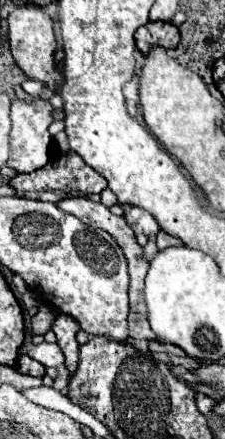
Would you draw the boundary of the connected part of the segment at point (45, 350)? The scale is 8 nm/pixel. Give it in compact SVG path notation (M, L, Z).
M41 343L41 345L35 345L27 355L31 355L35 361L43 363L45 367L61 367L65 363L63 351L59 349L57 343Z

